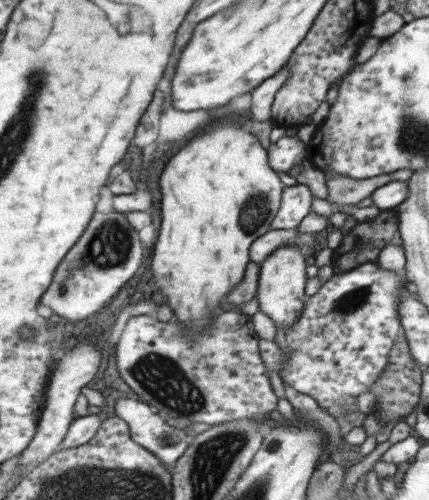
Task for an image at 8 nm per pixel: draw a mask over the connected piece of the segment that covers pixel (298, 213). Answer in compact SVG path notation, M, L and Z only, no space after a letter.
M305 183L287 186L282 193L279 212L271 221L271 230L296 228L312 212L313 198Z

